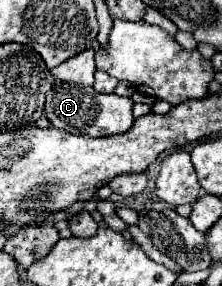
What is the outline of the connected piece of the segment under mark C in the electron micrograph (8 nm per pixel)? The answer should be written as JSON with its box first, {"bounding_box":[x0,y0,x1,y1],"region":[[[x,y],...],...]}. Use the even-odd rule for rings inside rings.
{"bounding_box":[44,82,132,136],"region":[[[54,82],[52,90],[46,94],[44,116],[52,122],[52,126],[70,132],[70,134],[86,134],[86,136],[112,136],[126,132],[132,122],[132,100],[118,94],[102,94],[92,86],[78,86],[72,82]]]}

